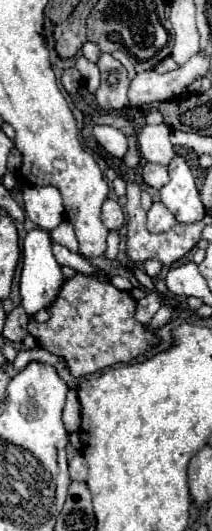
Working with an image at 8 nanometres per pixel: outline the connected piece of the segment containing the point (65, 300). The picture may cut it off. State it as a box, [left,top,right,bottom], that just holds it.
[29,274,161,378]

